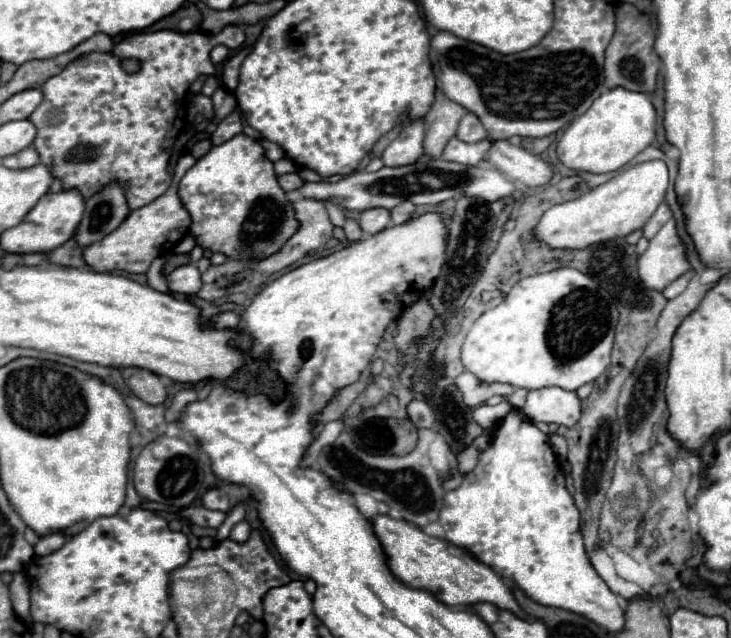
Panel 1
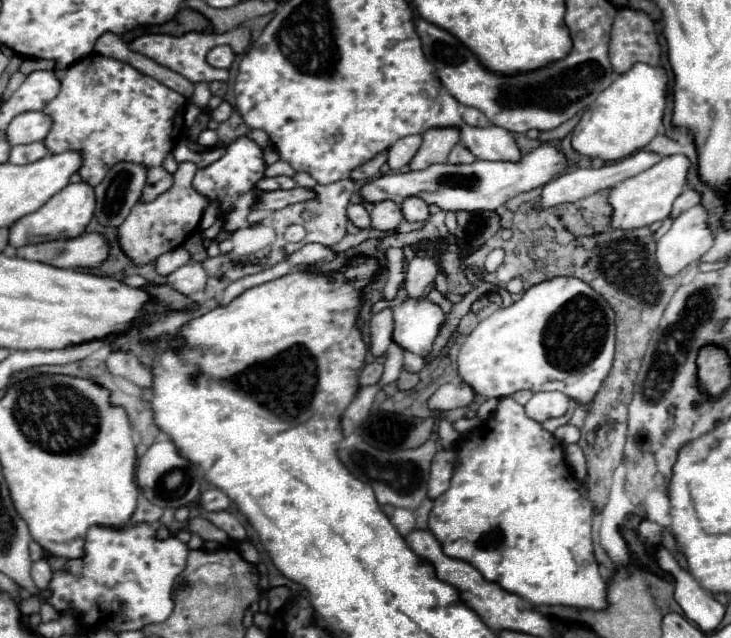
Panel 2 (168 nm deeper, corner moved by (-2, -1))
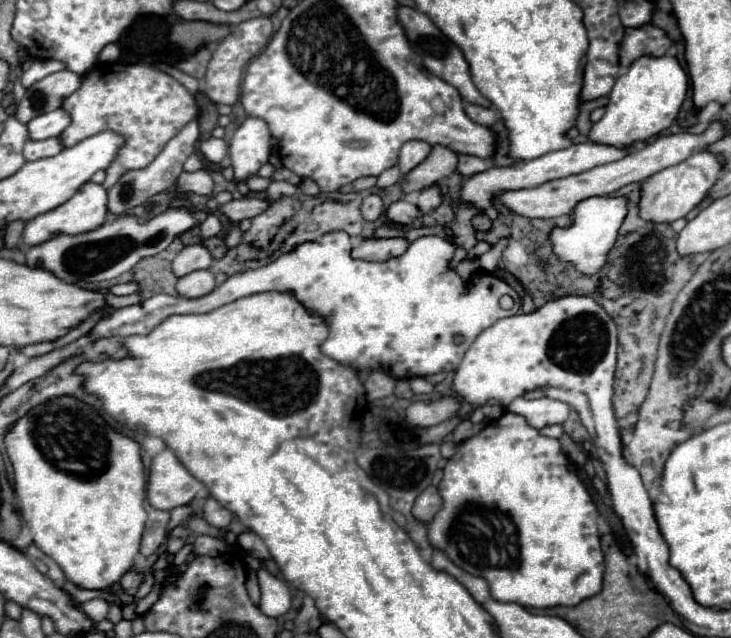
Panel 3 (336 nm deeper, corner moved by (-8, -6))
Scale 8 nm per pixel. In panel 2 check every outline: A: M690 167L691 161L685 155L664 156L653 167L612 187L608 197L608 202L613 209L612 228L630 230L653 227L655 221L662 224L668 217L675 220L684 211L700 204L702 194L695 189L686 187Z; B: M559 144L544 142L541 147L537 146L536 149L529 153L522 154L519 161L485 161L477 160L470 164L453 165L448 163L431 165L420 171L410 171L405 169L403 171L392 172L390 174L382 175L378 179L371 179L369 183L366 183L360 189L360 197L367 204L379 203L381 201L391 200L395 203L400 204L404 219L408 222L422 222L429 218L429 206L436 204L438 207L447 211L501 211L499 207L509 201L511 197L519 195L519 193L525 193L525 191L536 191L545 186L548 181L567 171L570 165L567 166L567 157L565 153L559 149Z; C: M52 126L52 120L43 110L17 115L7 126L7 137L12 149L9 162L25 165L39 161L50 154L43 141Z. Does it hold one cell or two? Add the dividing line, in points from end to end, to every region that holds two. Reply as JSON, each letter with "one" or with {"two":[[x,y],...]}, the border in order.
{"A":{"two":[[686,187],[673,202],[669,213],[670,217]]},"B":{"two":[[400,204],[408,196],[420,196],[429,205]]},"C":{"two":[[42,141],[36,140],[12,146]]}}

